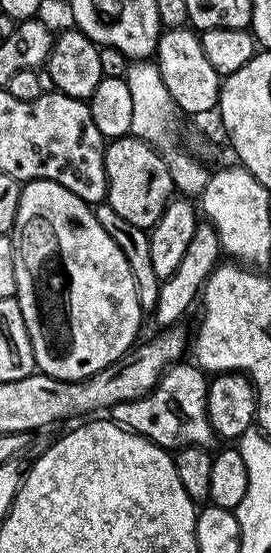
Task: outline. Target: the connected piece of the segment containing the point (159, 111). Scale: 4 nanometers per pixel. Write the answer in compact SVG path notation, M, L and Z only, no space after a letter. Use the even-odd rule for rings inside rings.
M148 59L132 61L127 67L126 80L133 99L130 135L143 139L160 150L160 153L167 159L167 166L170 168L170 175L173 176L176 189L182 195L199 196L211 174L197 159L173 146L177 107L169 94L168 88L165 87L165 82L161 78L158 63Z

